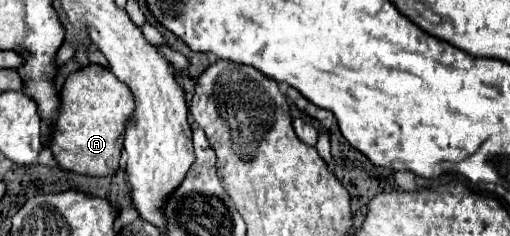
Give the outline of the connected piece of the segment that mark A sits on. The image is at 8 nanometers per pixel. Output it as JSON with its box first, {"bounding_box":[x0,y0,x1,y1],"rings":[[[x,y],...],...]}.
{"bounding_box":[52,64,132,176],"rings":[[[90,64],[66,78],[60,98],[62,110],[52,136],[52,154],[58,166],[86,176],[108,176],[116,172],[122,154],[124,128],[128,120],[132,120],[132,90],[108,68]]]}

